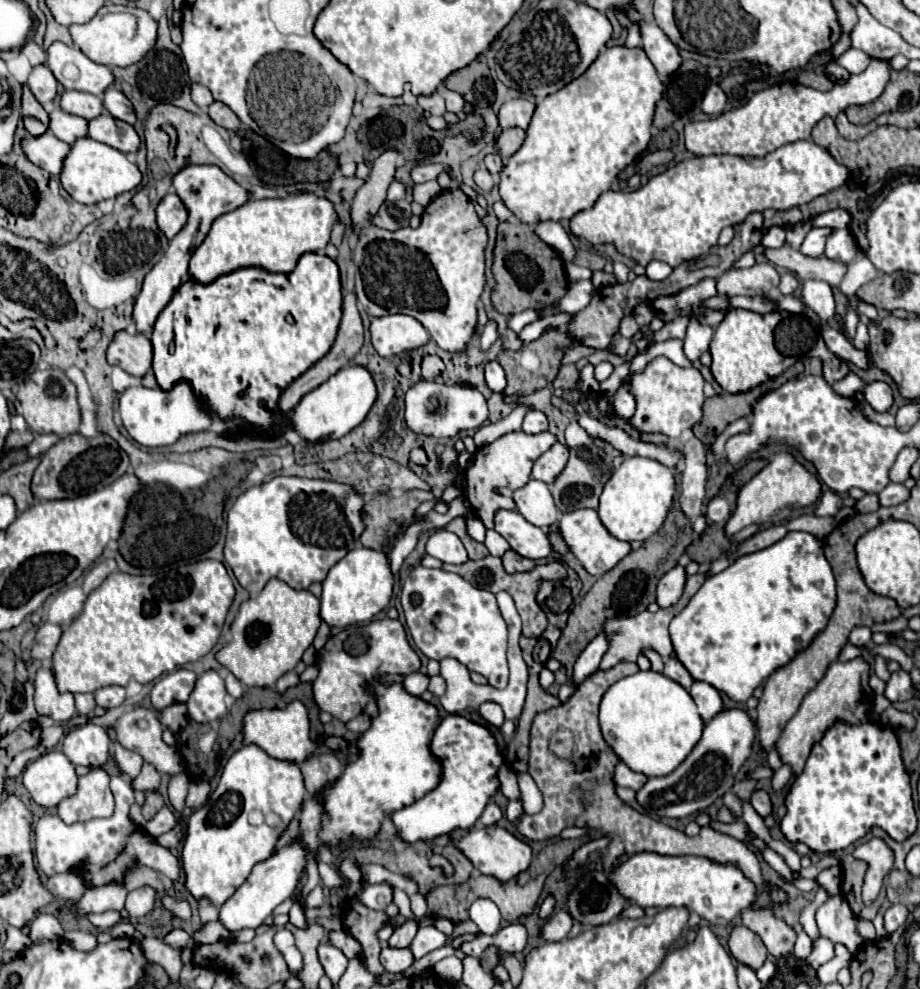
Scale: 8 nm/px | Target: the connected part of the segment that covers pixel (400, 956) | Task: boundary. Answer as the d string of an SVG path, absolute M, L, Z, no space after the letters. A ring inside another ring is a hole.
M382 944L382 952L380 952L380 964L388 970L388 972L402 972L408 966L414 964L414 954L410 948L392 948L388 944Z

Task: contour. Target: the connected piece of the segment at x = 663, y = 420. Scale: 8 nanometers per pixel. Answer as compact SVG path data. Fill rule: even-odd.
M658 356L648 362L640 374L632 374L628 390L636 400L636 412L628 422L638 432L660 432L668 438L678 438L686 428L692 428L702 418L702 404L706 396L704 378L698 368L680 368L668 358Z

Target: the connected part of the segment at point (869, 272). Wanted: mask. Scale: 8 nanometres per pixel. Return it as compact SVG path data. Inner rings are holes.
M858 256L854 262L848 264L848 272L846 272L846 276L844 276L842 284L840 284L840 290L846 296L852 296L852 294L856 294L856 290L860 286L874 280L878 274L880 274L878 268L866 256Z

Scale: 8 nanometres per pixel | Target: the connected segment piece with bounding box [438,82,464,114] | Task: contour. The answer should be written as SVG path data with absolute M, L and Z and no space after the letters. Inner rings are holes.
M444 82L438 86L438 92L440 92L440 94L444 94L446 110L448 110L448 112L454 112L454 114L462 112L462 108L464 108L464 98L460 98L460 94L456 94L456 92L448 90L448 88L444 86Z

